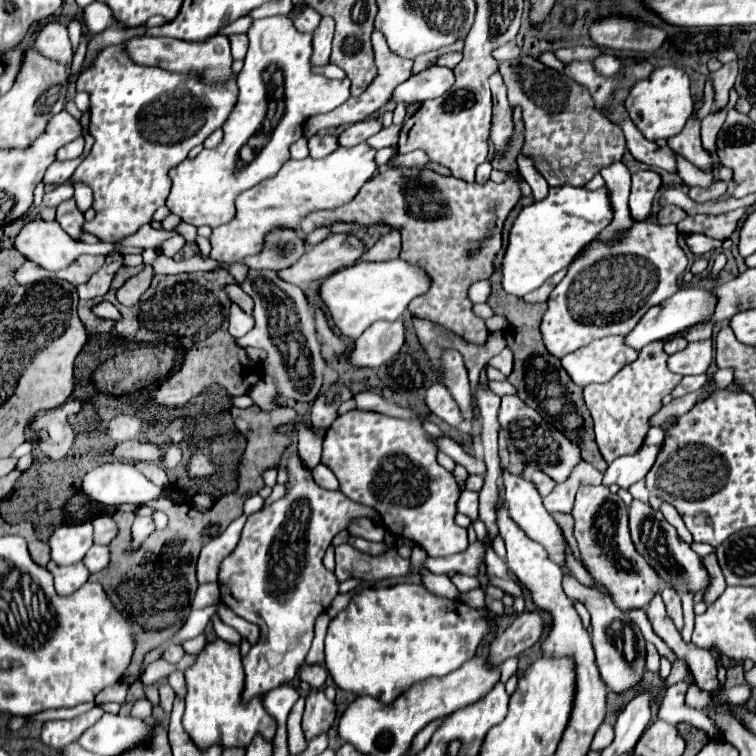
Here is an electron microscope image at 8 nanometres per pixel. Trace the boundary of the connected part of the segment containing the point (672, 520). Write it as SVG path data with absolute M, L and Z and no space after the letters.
M662 503L662 507L660 507L660 511L662 511L662 515L666 517L666 521L670 523L670 525L674 525L676 527L676 531L678 531L678 535L686 541L686 543L692 543L692 535L688 533L688 529L686 529L686 525L684 525L684 521L680 519L680 515L678 515L678 511L672 507L672 505L668 505L668 503Z

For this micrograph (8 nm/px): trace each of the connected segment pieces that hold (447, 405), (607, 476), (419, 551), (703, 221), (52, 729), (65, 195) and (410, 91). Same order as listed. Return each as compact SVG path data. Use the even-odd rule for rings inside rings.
M434 383L432 387L428 387L424 403L428 405L430 413L434 413L442 421L446 421L450 427L458 427L462 423L460 409L458 409L456 401L450 397L450 393L448 393L448 389L444 385Z
M642 445L636 453L618 457L604 471L602 485L610 487L616 483L618 487L628 489L630 485L634 485L636 481L640 481L648 473L648 469L652 467L652 461L656 459L658 449L660 449L660 445Z
M414 546L415 548L412 549L412 554L410 557L411 563L412 563L412 569L411 569L411 576L415 575L418 572L418 569L422 562L427 558L427 553L422 549L421 547Z
M736 209L724 215L688 215L678 223L678 231L684 233L704 233L712 239L728 239L736 229L738 219L744 215L746 209Z
M94 707L88 713L70 719L70 721L46 721L42 725L42 743L50 749L60 749L72 741L76 741L88 727L92 727L94 721L98 721L102 717L102 709Z
M64 183L53 191L45 193L43 203L50 207L57 207L60 203L69 200L74 195L74 189L71 185Z
M430 67L416 75L412 75L408 81L398 85L390 97L394 103L410 103L410 101L426 101L440 97L452 87L454 73L448 67Z

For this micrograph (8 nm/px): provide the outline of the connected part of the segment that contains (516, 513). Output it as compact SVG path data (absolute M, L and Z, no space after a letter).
M508 469L502 471L502 479L504 479L504 501L508 505L510 517L528 533L528 537L532 537L534 541L538 541L540 545L544 545L544 549L548 551L548 555L552 557L552 561L556 561L558 565L564 565L564 541L562 541L562 531L558 527L558 523L552 519L552 515L546 511L546 507L542 505L542 497L536 491L534 483L524 479L524 477L514 477Z

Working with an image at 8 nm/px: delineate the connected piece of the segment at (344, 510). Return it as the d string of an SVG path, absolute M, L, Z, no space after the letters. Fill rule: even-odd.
M298 451L288 455L286 469L286 495L264 511L248 517L238 545L224 557L218 571L222 603L238 617L262 629L260 641L252 645L250 653L242 659L246 669L244 703L258 693L290 683L302 667L314 637L314 621L330 607L338 593L332 573L322 565L324 551L332 537L346 529L348 521L354 517L372 517L382 525L376 511L350 501L340 491L318 487Z

